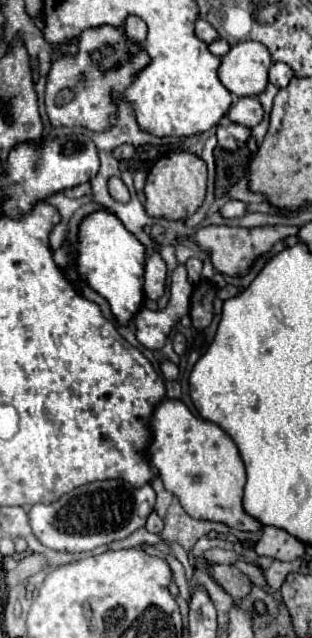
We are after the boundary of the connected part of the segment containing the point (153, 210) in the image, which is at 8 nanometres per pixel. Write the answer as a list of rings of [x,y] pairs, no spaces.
[[[174,152],[166,158],[160,158],[148,178],[146,178],[146,214],[152,218],[164,218],[164,220],[184,220],[192,216],[204,202],[206,194],[206,164],[202,158],[190,154],[190,152]]]

